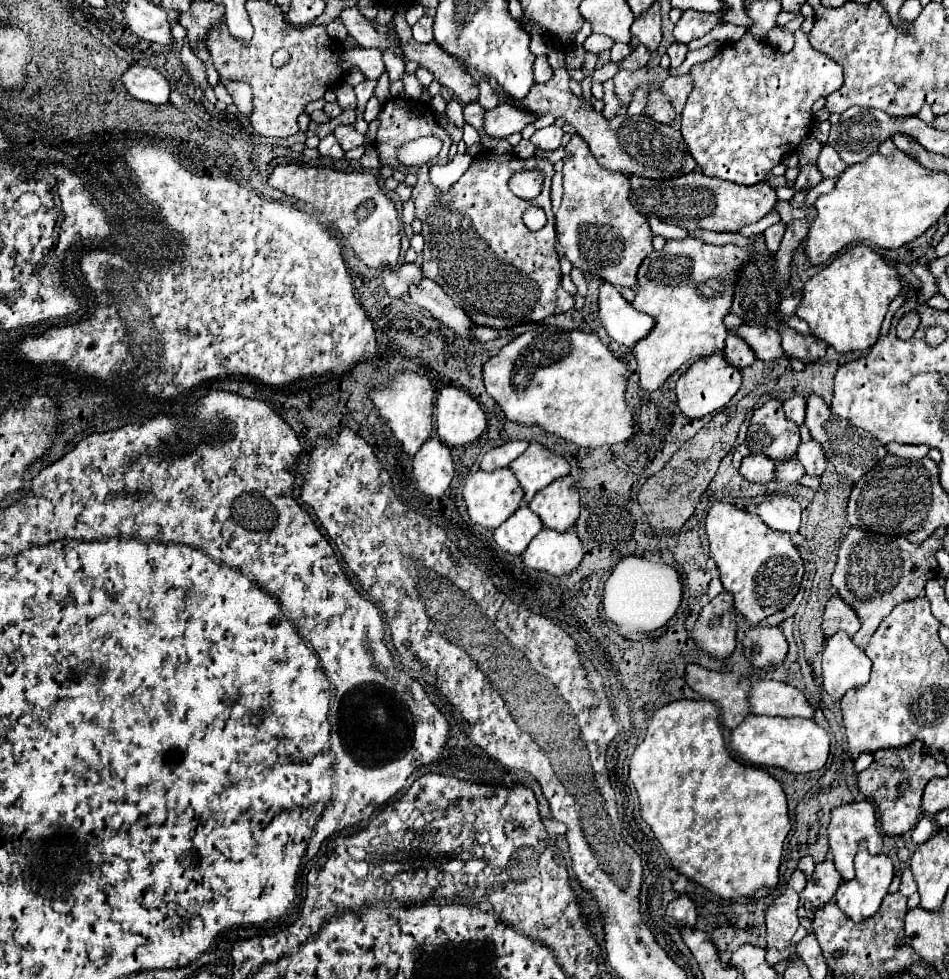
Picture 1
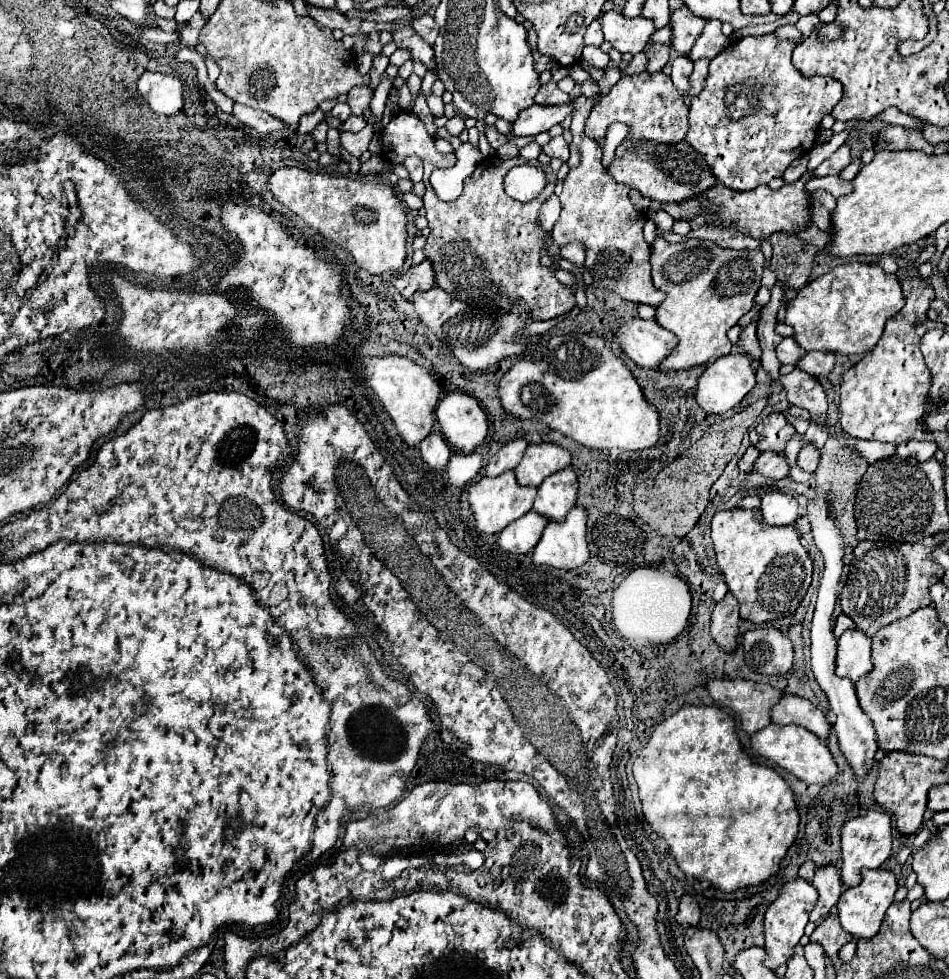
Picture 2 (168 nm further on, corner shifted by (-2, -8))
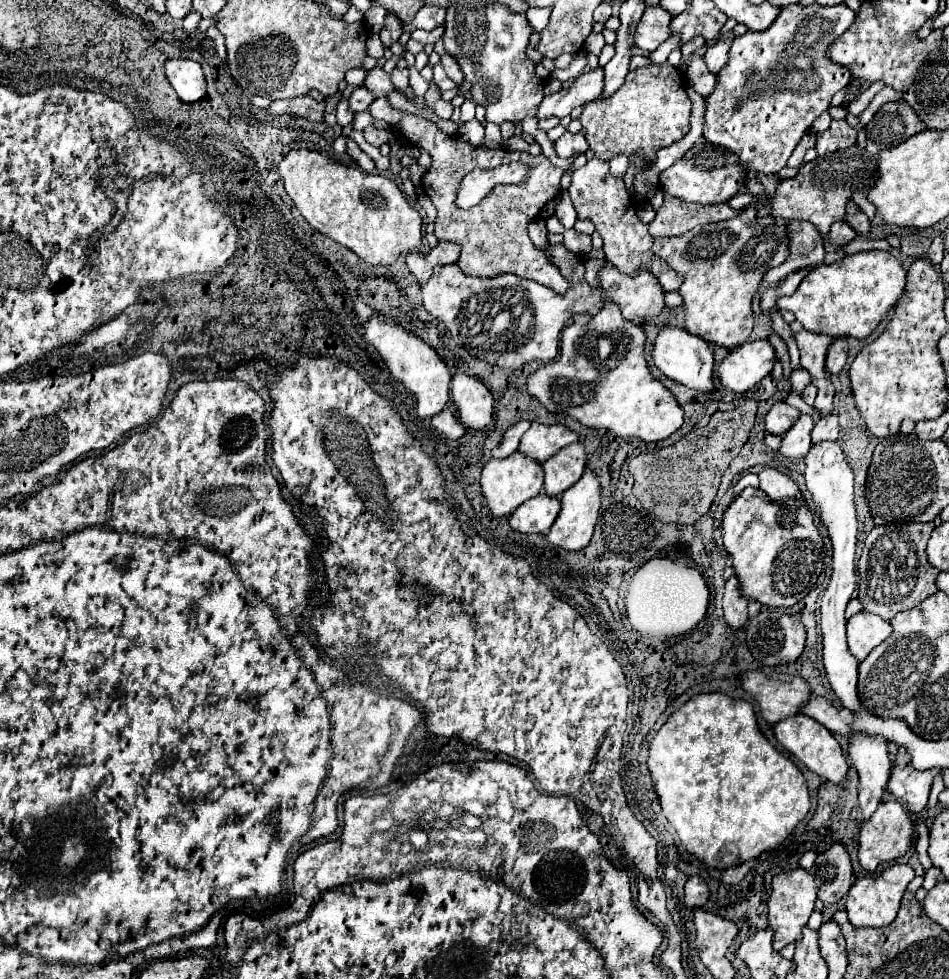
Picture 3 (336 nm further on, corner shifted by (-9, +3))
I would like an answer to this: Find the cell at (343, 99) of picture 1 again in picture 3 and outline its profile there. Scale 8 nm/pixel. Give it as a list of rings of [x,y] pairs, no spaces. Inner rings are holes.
[[[373,68],[373,70],[367,72],[367,82],[365,82],[365,86],[367,86],[377,98],[385,98],[385,96],[389,96],[389,94],[395,90],[395,86],[393,86],[393,82],[391,82],[391,76],[389,76],[385,70],[381,70],[381,68]]]

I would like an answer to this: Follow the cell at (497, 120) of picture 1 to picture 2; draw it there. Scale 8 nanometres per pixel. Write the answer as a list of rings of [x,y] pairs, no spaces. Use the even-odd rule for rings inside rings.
[[[572,103],[568,105],[532,105],[520,111],[518,119],[512,123],[510,135],[536,135],[548,131],[552,125],[562,123],[572,113]]]

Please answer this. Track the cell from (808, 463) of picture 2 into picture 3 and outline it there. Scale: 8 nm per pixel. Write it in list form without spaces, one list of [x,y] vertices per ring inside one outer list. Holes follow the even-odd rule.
[[[829,414],[829,416],[821,416],[821,420],[815,424],[811,438],[813,444],[819,444],[823,440],[837,440],[839,434],[839,420],[837,414]]]

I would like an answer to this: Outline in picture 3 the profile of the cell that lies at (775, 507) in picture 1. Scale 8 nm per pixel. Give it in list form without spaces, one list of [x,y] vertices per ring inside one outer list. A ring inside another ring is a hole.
[[[763,468],[759,472],[759,488],[775,502],[793,498],[797,494],[797,484],[785,472],[779,472],[775,468]]]

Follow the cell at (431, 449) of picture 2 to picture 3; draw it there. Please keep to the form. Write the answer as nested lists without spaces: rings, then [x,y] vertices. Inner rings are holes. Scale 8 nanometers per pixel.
[[[445,408],[445,410],[441,410],[437,416],[433,416],[431,426],[433,426],[439,434],[447,436],[449,440],[459,440],[459,438],[465,434],[465,426],[457,420],[457,416],[455,416],[449,408]]]

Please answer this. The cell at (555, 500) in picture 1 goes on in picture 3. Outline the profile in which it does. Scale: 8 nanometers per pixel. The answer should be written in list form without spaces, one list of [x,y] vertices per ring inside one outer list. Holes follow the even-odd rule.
[[[573,442],[565,446],[561,452],[551,456],[545,464],[545,494],[547,496],[559,496],[569,486],[573,486],[585,470],[585,450],[581,442]]]

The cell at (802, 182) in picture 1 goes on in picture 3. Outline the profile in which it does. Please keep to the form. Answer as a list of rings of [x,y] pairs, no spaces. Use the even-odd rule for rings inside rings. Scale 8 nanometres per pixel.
[[[849,202],[849,206],[847,206],[845,222],[849,222],[859,234],[869,234],[871,232],[871,222],[869,222],[867,214],[853,202]]]

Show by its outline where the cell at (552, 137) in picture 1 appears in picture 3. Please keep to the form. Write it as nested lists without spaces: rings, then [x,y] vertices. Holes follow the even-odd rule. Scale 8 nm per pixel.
[[[565,132],[557,142],[555,142],[555,152],[557,156],[561,158],[571,158],[575,152],[579,154],[585,154],[589,150],[589,144],[585,140],[585,136],[581,132],[577,134],[571,134],[571,132]]]

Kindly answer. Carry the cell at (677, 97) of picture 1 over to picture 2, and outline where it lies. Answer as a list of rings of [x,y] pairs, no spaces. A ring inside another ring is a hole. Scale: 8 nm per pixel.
[[[708,59],[696,61],[694,71],[692,71],[692,75],[690,75],[690,91],[688,91],[688,95],[686,95],[686,101],[692,99],[694,95],[698,95],[698,93],[702,91],[704,79],[706,79],[706,73],[708,73],[708,63],[710,63]]]

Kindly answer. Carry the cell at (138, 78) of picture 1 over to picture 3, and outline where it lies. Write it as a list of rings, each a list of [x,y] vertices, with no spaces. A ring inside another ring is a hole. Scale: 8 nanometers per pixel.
[[[187,58],[169,60],[165,64],[165,74],[183,102],[197,102],[207,94],[205,74],[199,62],[193,62]]]

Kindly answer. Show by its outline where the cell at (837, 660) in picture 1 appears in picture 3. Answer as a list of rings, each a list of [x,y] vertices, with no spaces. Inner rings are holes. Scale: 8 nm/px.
[[[857,612],[847,622],[847,644],[851,654],[861,662],[867,654],[891,636],[891,624],[877,614]]]

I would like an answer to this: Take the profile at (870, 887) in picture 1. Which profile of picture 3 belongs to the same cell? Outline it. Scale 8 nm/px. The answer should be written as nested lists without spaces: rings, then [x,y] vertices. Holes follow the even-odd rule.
[[[893,864],[891,868],[883,870],[881,876],[873,878],[873,876],[865,876],[865,878],[857,878],[857,882],[851,886],[851,890],[847,892],[847,914],[853,926],[857,928],[879,928],[879,926],[887,926],[893,922],[893,918],[899,912],[901,906],[901,898],[907,890],[907,884],[915,878],[915,872],[911,866],[907,864]]]

